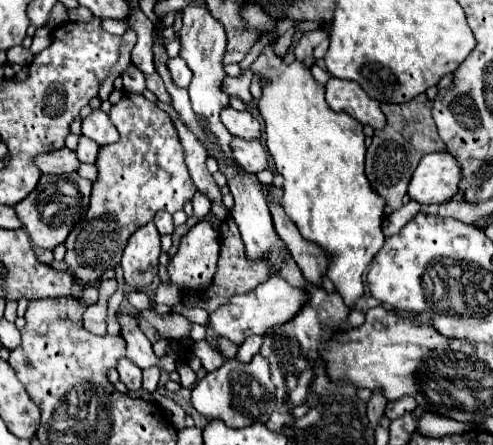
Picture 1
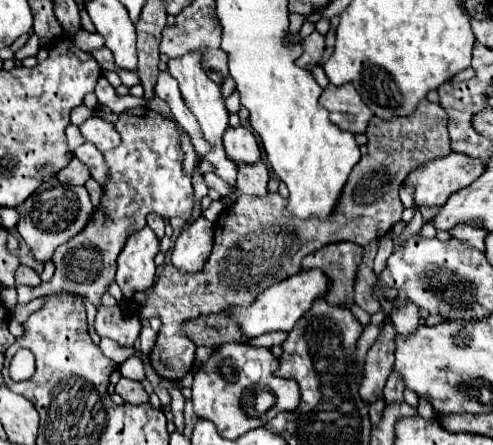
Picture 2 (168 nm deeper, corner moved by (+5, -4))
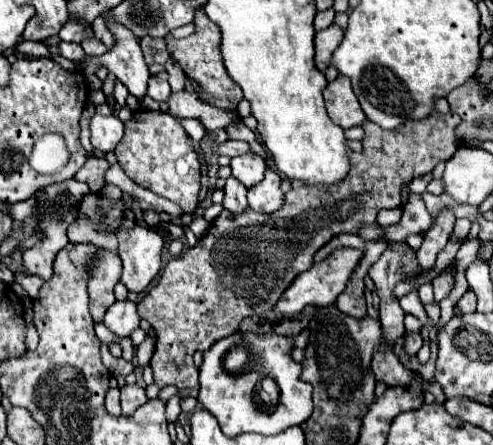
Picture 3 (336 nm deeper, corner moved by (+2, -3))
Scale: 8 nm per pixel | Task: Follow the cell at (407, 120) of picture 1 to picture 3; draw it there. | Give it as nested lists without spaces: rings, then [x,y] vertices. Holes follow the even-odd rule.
[[[436,110],[424,120],[408,120],[394,130],[384,130],[366,120],[362,124],[362,152],[350,152],[350,172],[342,184],[334,184],[334,188],[294,188],[286,194],[284,206],[272,214],[258,214],[248,208],[244,214],[222,212],[216,220],[212,220],[206,238],[202,238],[196,248],[172,258],[162,270],[158,284],[152,286],[150,292],[138,302],[140,318],[148,320],[156,332],[156,352],[150,362],[154,384],[158,388],[176,386],[180,390],[198,388],[198,368],[192,360],[194,352],[206,352],[216,340],[234,334],[244,318],[272,310],[292,280],[312,266],[312,256],[316,250],[322,248],[332,236],[340,232],[356,234],[360,226],[376,224],[376,214],[382,208],[402,206],[404,182],[424,176],[432,172],[438,162],[452,158],[456,152],[458,124],[458,114],[440,114]]]

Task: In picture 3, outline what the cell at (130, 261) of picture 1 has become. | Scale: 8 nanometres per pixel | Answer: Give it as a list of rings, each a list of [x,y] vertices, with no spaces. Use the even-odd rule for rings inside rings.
[[[134,226],[130,230],[120,230],[118,242],[118,256],[122,260],[120,282],[132,292],[144,292],[162,266],[162,236],[144,226]]]

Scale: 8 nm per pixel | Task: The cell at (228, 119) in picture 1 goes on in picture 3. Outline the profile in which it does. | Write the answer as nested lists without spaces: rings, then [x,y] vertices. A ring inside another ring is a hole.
[[[248,152],[244,156],[232,158],[230,166],[232,166],[232,176],[240,184],[244,184],[246,188],[252,188],[254,184],[262,182],[262,176],[264,176],[264,170],[266,170],[264,160],[254,152]]]

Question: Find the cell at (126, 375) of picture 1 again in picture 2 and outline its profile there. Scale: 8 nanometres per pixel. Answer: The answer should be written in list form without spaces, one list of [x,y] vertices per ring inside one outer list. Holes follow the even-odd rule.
[[[121,377],[119,383],[115,385],[115,391],[125,399],[125,403],[145,403],[149,401],[149,395],[145,393],[143,385],[139,381],[133,381],[133,379],[125,379]]]

